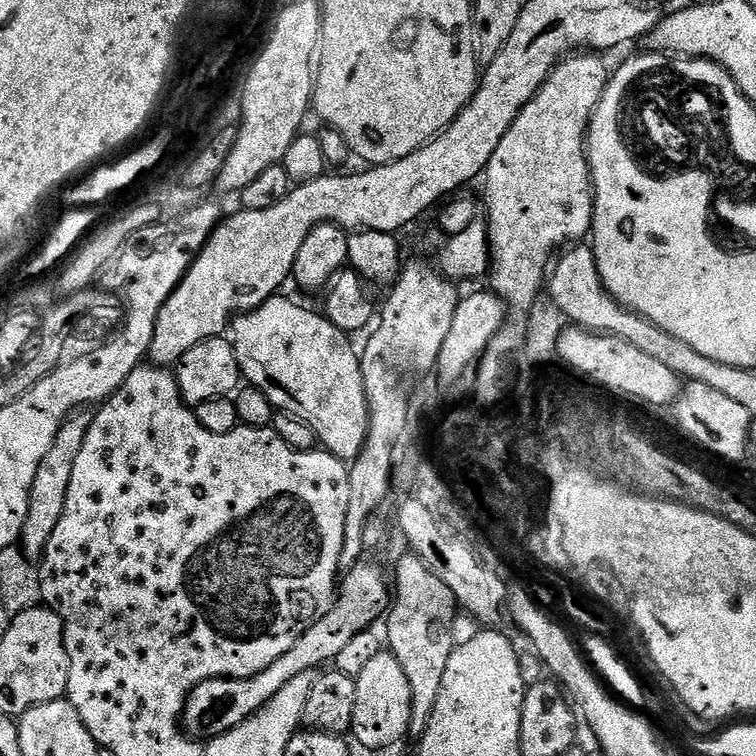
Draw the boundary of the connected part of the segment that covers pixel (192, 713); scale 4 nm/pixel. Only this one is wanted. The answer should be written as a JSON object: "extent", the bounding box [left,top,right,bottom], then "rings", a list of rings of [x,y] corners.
{"extent":[182,563,390,738],"rings":[[[368,563],[355,564],[343,573],[338,591],[327,605],[328,612],[327,608],[321,611],[309,624],[306,634],[302,634],[302,638],[298,638],[298,642],[294,642],[294,646],[286,650],[282,658],[270,662],[266,670],[246,678],[219,676],[194,686],[194,690],[186,698],[182,717],[184,731],[193,738],[211,738],[222,735],[226,730],[234,730],[234,726],[246,722],[246,718],[250,718],[258,709],[266,706],[266,702],[270,702],[270,698],[274,698],[274,694],[278,694],[278,690],[282,690],[286,682],[298,678],[298,674],[312,672],[315,664],[324,664],[327,660],[328,663],[335,661],[339,652],[357,634],[373,627],[377,623],[375,620],[379,616],[381,619],[389,603],[390,584],[389,581],[388,584],[384,581],[384,572],[378,565]]]}

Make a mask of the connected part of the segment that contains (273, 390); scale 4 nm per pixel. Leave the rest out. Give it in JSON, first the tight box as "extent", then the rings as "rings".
{"extent":[230,294,368,462],"rings":[[[277,294],[251,312],[237,315],[230,325],[230,339],[238,354],[243,379],[251,387],[262,390],[273,409],[305,420],[327,451],[339,460],[351,462],[359,456],[368,433],[368,399],[360,369],[361,353],[348,341],[351,340],[349,333],[331,324],[327,315],[317,312],[287,300],[284,294]]]}

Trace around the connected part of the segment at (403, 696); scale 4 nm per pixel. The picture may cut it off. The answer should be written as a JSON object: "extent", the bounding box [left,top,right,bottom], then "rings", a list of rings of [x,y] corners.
{"extent":[351,650,412,748],"rings":[[[385,650],[379,652],[372,661],[356,676],[356,693],[354,694],[354,714],[352,715],[351,735],[364,748],[388,748],[396,744],[405,735],[409,735],[412,726],[412,699],[410,682],[406,682],[406,673],[398,666],[398,658]]]}

